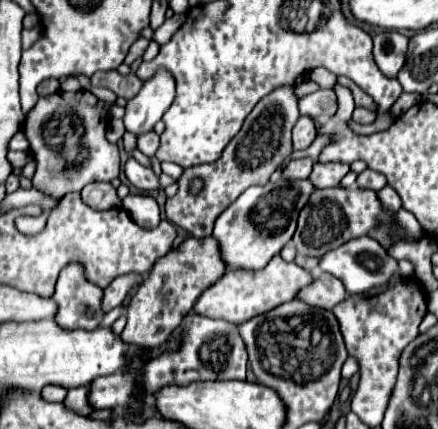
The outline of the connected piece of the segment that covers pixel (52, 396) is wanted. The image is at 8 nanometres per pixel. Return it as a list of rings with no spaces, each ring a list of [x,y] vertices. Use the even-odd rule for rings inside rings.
[[[44,386],[40,396],[46,398],[48,402],[62,402],[64,396],[66,396],[66,388],[62,388],[62,386]]]

